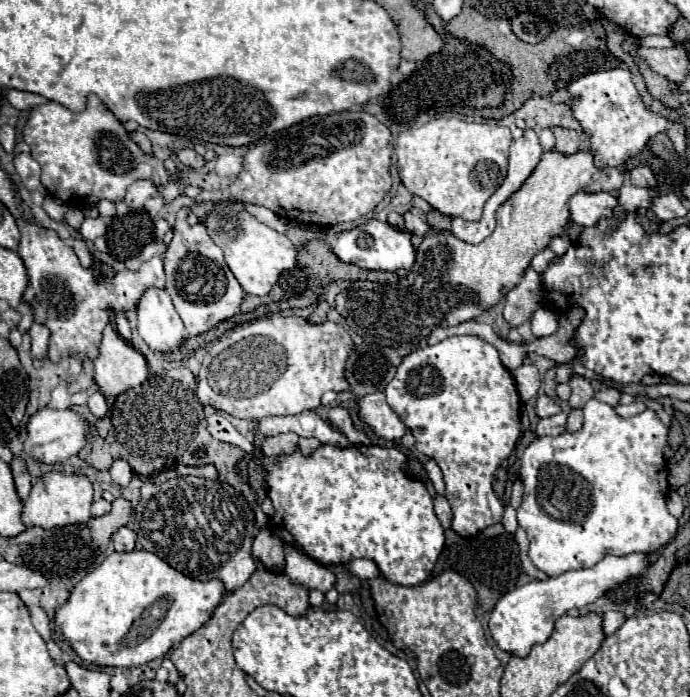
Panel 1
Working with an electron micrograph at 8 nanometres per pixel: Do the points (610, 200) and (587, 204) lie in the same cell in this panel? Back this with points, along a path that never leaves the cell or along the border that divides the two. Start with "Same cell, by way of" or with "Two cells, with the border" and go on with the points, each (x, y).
Same cell, by way of (598, 200)

